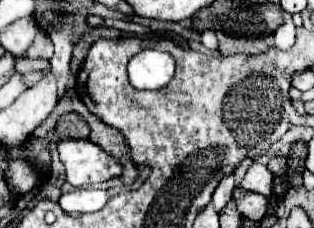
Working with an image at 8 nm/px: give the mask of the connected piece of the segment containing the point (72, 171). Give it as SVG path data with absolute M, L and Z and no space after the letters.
M87 139L59 141L57 153L65 167L65 181L75 187L95 185L121 175L121 165Z

